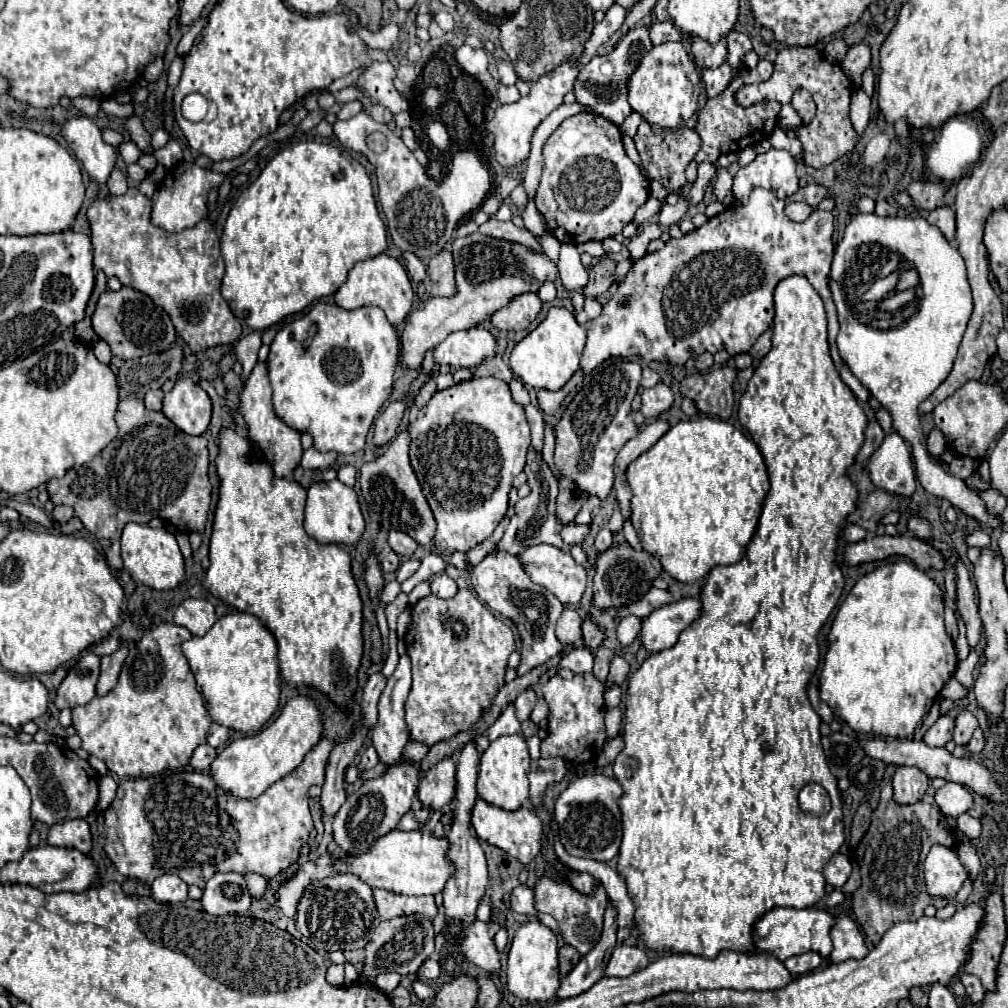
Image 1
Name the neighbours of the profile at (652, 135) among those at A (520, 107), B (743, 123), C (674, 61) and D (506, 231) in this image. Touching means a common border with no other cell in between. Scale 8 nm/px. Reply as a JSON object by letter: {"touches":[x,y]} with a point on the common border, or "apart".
{"A":"apart","B":{"touches":[700,142]},"C":{"touches":[670,130]},"D":"apart"}

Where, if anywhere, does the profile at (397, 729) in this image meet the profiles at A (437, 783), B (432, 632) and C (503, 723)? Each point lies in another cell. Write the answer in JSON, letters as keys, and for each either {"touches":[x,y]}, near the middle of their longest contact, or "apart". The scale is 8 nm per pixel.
{"A":"apart","B":{"touches":[408,696]},"C":"apart"}

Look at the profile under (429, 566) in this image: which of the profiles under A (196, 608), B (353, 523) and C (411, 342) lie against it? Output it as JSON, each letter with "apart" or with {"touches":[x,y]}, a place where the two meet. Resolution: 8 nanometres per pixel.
{"A":"apart","B":"apart","C":"apart"}

